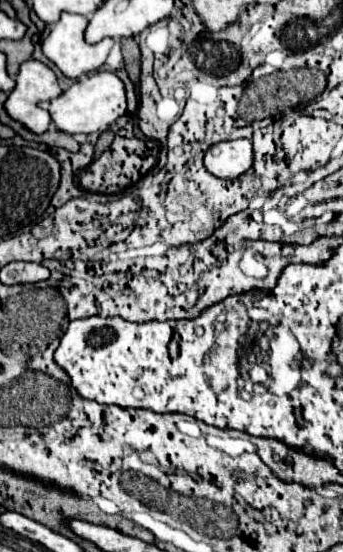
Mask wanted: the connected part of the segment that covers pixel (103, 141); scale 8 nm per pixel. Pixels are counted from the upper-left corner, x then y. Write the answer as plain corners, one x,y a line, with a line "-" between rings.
104,131
104,133
98,137
96,145
94,145
94,155
96,155
96,157
102,155
102,151
104,151
106,147
110,147
112,141
114,141
114,133
112,133
112,131

